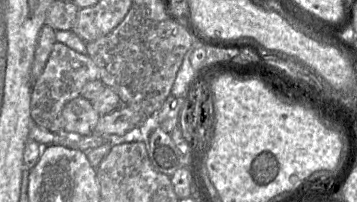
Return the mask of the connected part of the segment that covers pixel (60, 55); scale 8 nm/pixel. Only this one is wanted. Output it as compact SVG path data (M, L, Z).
M55 42L44 70L33 85L30 101L32 120L50 132L63 132L61 113L64 106L80 96L86 83L98 78L98 68L87 54L81 54L63 43Z

